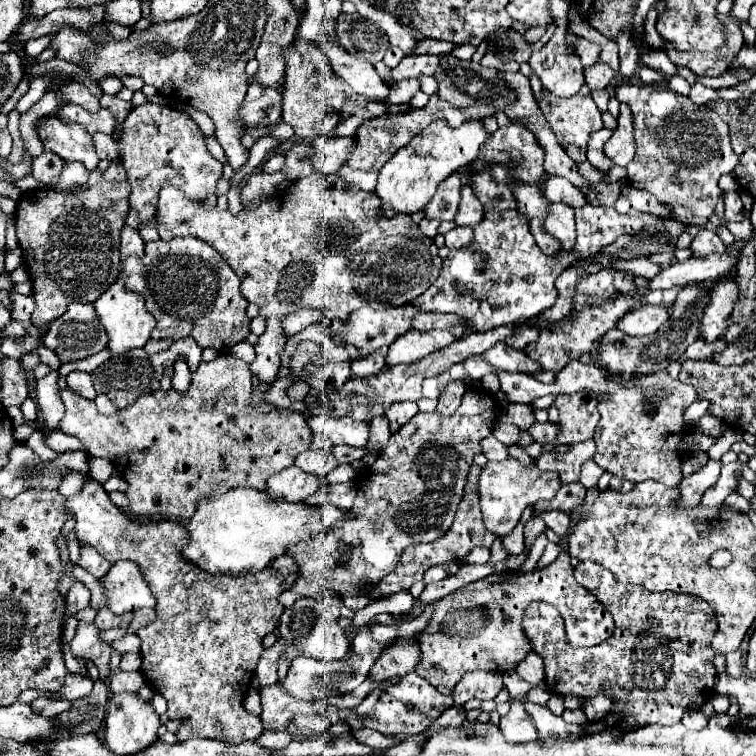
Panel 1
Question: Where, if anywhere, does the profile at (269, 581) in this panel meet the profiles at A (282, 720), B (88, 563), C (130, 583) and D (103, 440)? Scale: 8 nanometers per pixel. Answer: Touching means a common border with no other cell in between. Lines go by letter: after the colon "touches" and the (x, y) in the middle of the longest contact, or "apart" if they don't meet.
A: touches (261, 723)
B: touches (98, 552)
C: touches (142, 576)
D: touches (152, 520)

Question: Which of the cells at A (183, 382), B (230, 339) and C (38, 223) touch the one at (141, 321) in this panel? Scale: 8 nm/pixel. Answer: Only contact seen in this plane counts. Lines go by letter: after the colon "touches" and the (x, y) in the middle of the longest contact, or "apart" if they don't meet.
A: apart
B: touches (144, 303)
C: touches (106, 289)

